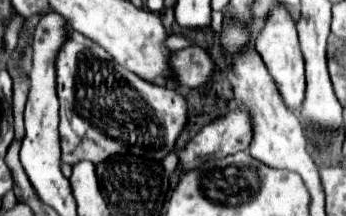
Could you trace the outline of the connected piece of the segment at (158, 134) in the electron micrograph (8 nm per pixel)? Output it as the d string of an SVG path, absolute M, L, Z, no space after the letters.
M67 27L65 43L57 53L57 93L61 103L61 161L75 165L77 161L91 161L99 163L115 153L135 153L149 159L163 159L175 147L175 139L187 123L187 105L183 99L181 89L175 87L161 87L155 83L147 83L133 71L119 67L103 47L95 45L91 39L79 35L75 29Z

